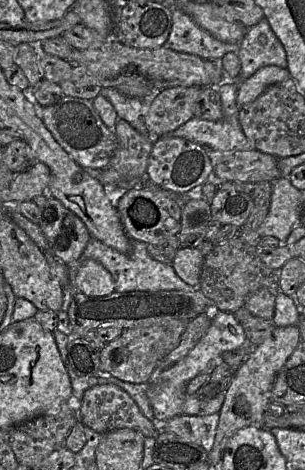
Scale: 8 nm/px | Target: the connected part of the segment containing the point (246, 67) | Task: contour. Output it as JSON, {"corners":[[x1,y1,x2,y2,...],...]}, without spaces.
{"corners":[[266,18,247,28,239,44,241,71,236,81,238,87,262,67,274,65,287,68,285,49]]}

